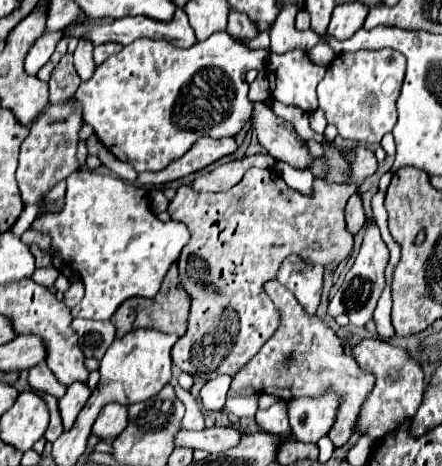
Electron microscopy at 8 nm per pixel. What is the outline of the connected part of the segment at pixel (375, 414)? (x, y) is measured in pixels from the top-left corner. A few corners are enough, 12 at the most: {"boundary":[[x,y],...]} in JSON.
{"boundary":[[372,338],[352,358],[374,374],[358,432],[380,440],[414,416],[426,388],[404,350]]}

